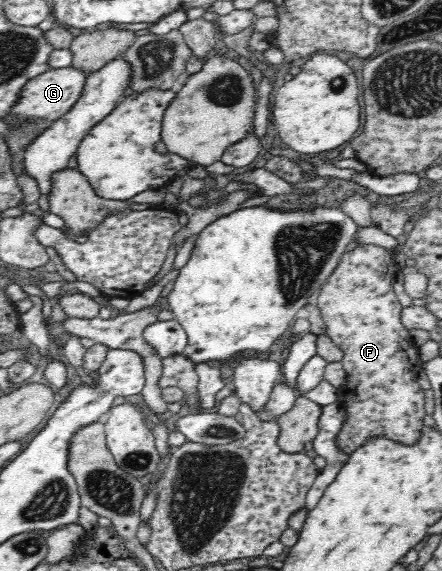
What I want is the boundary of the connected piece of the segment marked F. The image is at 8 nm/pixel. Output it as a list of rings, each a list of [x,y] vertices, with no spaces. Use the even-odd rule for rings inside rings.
[[[374,245],[359,246],[344,252],[318,295],[317,306],[326,326],[324,334],[343,351],[341,362],[347,373],[347,380],[337,394],[337,403],[345,409],[344,423],[337,433],[338,450],[342,456],[349,456],[373,438],[388,438],[400,444],[414,445],[423,433],[426,399],[424,390],[418,384],[418,372],[423,369],[423,363],[419,347],[401,321],[403,307],[392,286],[398,272],[399,266],[389,249]]]

